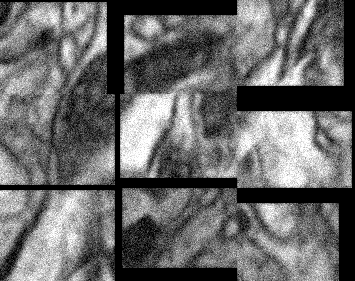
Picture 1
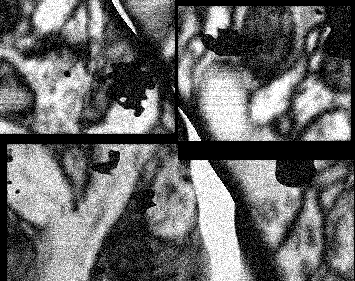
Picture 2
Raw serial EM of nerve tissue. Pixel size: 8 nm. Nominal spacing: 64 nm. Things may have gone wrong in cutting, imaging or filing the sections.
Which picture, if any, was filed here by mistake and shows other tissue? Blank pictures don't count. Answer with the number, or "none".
none

